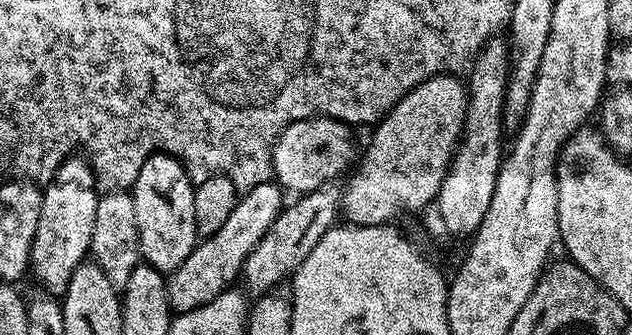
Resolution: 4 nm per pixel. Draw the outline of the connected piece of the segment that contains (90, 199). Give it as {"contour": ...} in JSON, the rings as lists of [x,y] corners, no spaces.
{"contour":[[[66,157],[44,187],[39,208],[39,224],[29,253],[29,270],[37,277],[40,289],[50,296],[64,296],[67,284],[79,263],[86,261],[95,228],[95,208],[99,191],[93,168],[84,157]]]}

